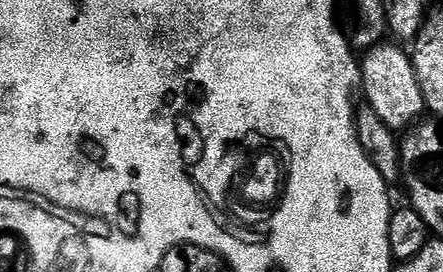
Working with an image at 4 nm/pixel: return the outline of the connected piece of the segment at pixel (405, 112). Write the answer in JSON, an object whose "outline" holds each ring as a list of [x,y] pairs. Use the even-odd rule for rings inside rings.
{"outline":[[[378,43],[368,53],[364,54],[359,61],[361,67],[360,88],[363,93],[365,89],[364,104],[372,107],[375,115],[379,115],[379,119],[383,119],[383,123],[387,123],[387,127],[391,127],[394,131],[408,130],[414,123],[420,122],[426,112],[423,91],[419,87],[419,79],[415,75],[412,56],[406,50],[404,53],[400,48],[404,49],[397,43]]]}

